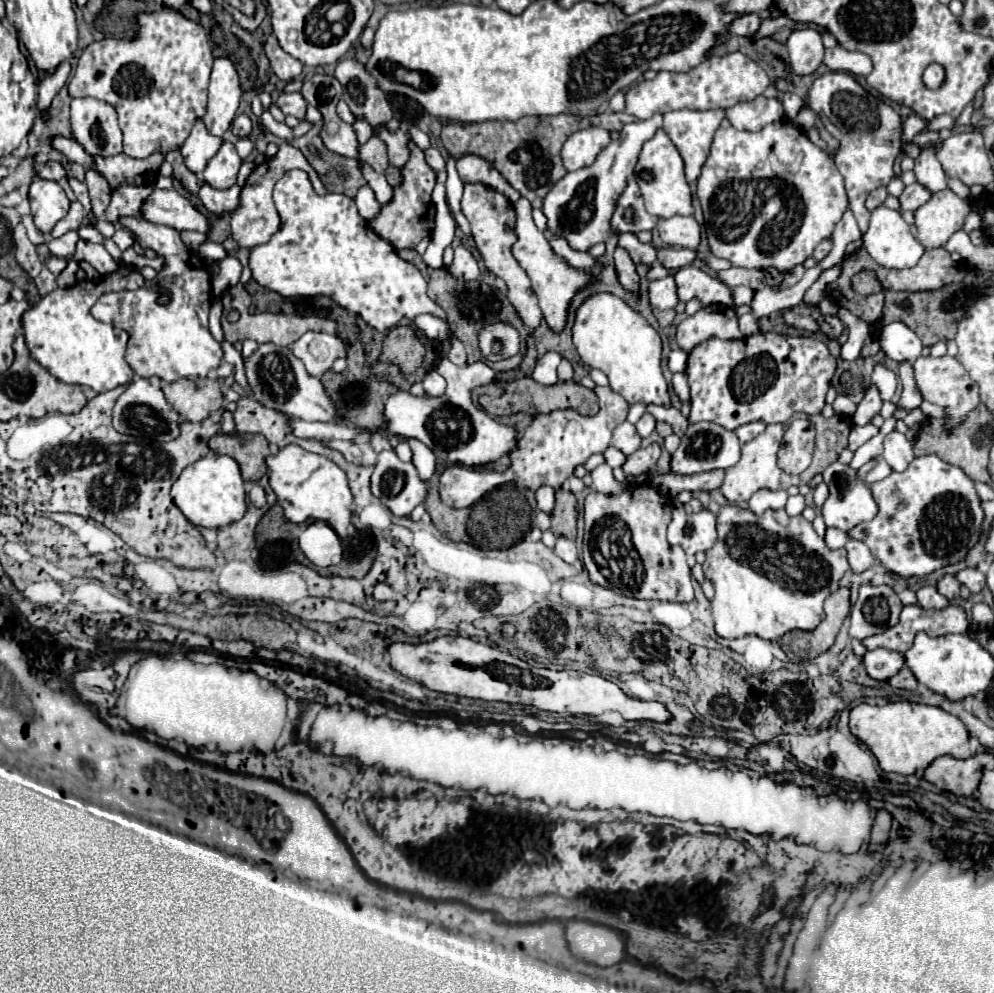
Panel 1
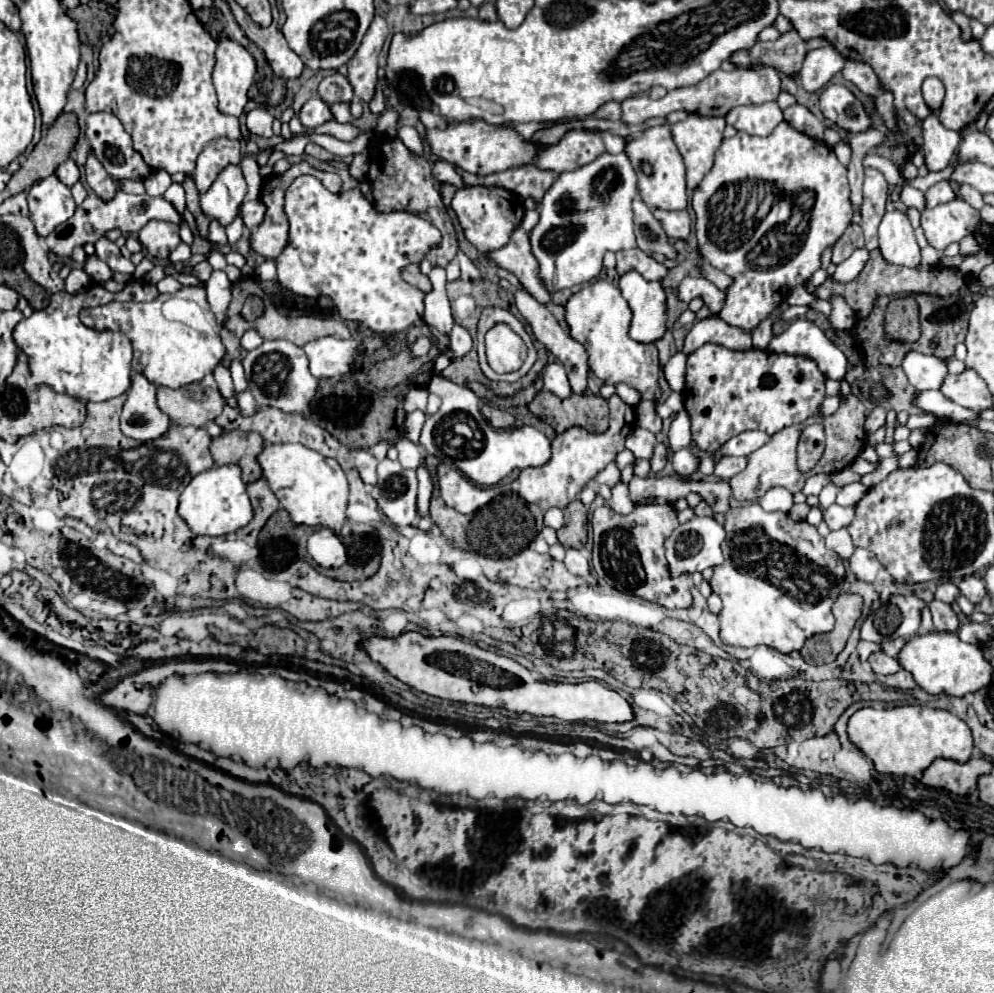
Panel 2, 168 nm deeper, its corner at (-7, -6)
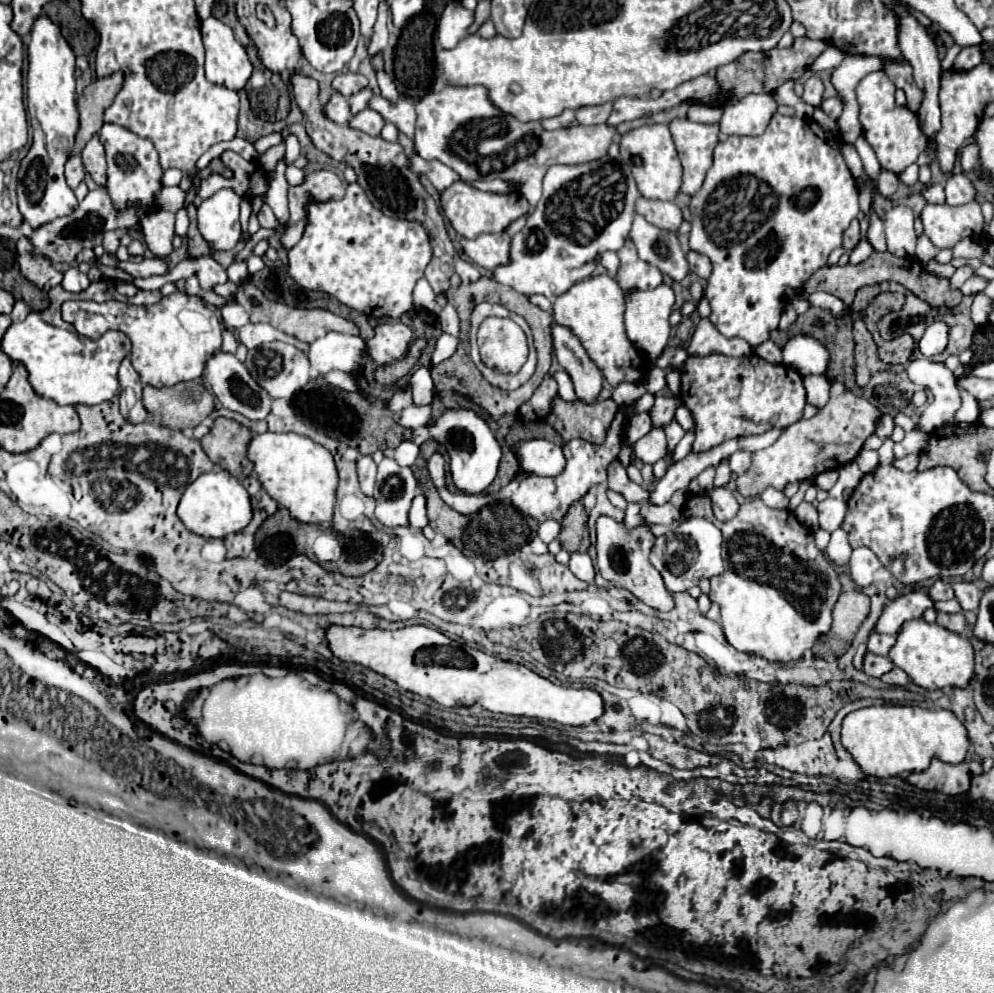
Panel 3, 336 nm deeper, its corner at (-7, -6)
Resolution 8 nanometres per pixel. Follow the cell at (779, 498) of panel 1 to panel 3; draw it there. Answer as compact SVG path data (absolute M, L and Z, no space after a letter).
M769 487L767 491L763 491L761 501L763 501L767 507L773 507L773 509L787 509L787 507L789 507L789 499L787 499L781 491L775 491L773 487Z

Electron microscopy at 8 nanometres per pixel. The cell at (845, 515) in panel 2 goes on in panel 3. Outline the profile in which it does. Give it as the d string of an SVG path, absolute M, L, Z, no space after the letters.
M827 497L825 501L821 501L817 505L817 511L819 511L819 527L831 533L843 523L847 503L843 499L829 499Z

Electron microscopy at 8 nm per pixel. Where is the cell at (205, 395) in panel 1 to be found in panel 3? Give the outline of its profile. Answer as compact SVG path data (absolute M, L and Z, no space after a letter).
M179 383L179 387L175 385L175 387L161 387L161 389L145 385L143 387L143 405L153 421L159 421L161 425L171 427L175 431L181 431L183 437L192 439L195 438L193 427L197 427L213 411L213 395L201 389L199 385L187 385L187 383L185 385Z

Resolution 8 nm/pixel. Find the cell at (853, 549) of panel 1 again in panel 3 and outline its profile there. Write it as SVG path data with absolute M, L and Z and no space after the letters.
M857 547L857 549L853 549L851 561L849 561L849 571L851 571L851 579L859 587L871 585L873 583L873 573L879 567L881 567L881 561L877 559L877 555L869 547Z

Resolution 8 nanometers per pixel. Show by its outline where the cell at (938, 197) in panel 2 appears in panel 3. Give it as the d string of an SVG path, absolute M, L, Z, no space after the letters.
M961 171L953 173L947 179L945 193L947 193L947 205L965 205L965 203L971 203L975 199L975 195L977 195L973 181L965 173L961 173Z

